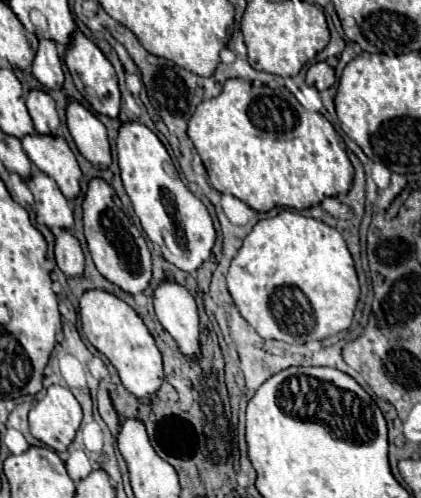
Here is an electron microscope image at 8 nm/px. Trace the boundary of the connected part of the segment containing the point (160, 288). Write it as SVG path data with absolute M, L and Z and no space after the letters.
M164 278L154 290L154 308L160 324L172 334L180 350L188 356L196 356L198 354L198 310L192 294L178 282Z

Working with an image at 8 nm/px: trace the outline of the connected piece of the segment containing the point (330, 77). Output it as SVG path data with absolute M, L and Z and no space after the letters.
M316 62L308 68L306 72L306 84L308 86L314 86L318 90L326 90L330 88L332 84L336 82L336 76L334 76L334 70L326 64L326 62Z

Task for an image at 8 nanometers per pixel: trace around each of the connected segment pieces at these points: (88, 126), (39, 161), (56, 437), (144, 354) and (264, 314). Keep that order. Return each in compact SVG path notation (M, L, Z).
M68 98L66 118L68 130L82 156L86 156L96 168L106 168L110 164L110 146L106 128L98 116L84 108L78 100Z
M26 134L22 146L30 162L56 180L66 198L74 198L80 192L80 168L68 142L58 134Z
M50 386L28 418L34 438L56 452L66 452L82 422L82 408L68 388Z
M86 290L80 298L80 318L86 338L102 352L118 370L122 384L142 402L150 402L150 396L164 382L162 356L154 336L148 332L140 314L118 296L106 290Z
M290 210L252 228L230 264L226 284L240 314L262 338L288 344L324 340L346 330L360 296L354 260L342 234Z

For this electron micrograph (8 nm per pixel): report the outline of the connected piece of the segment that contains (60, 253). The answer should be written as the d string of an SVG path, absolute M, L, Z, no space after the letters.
M60 228L56 234L56 264L66 276L80 276L84 270L82 246L68 228Z

